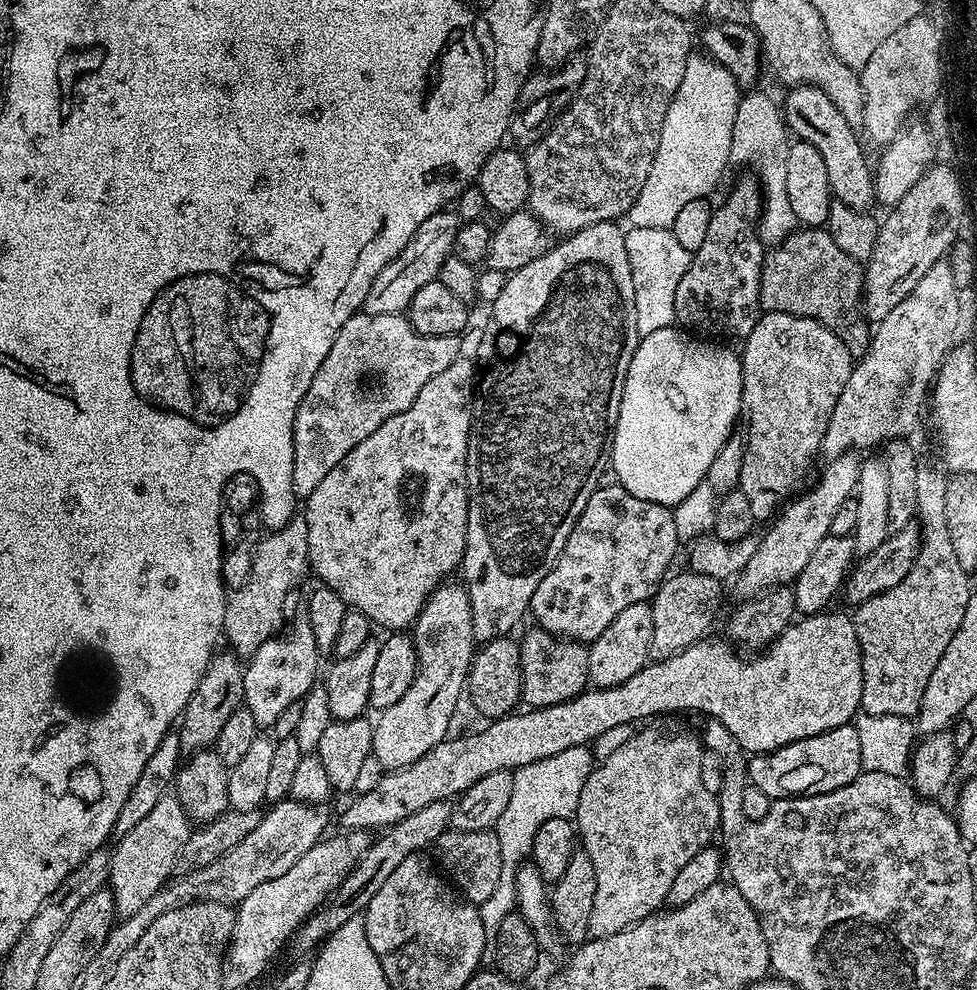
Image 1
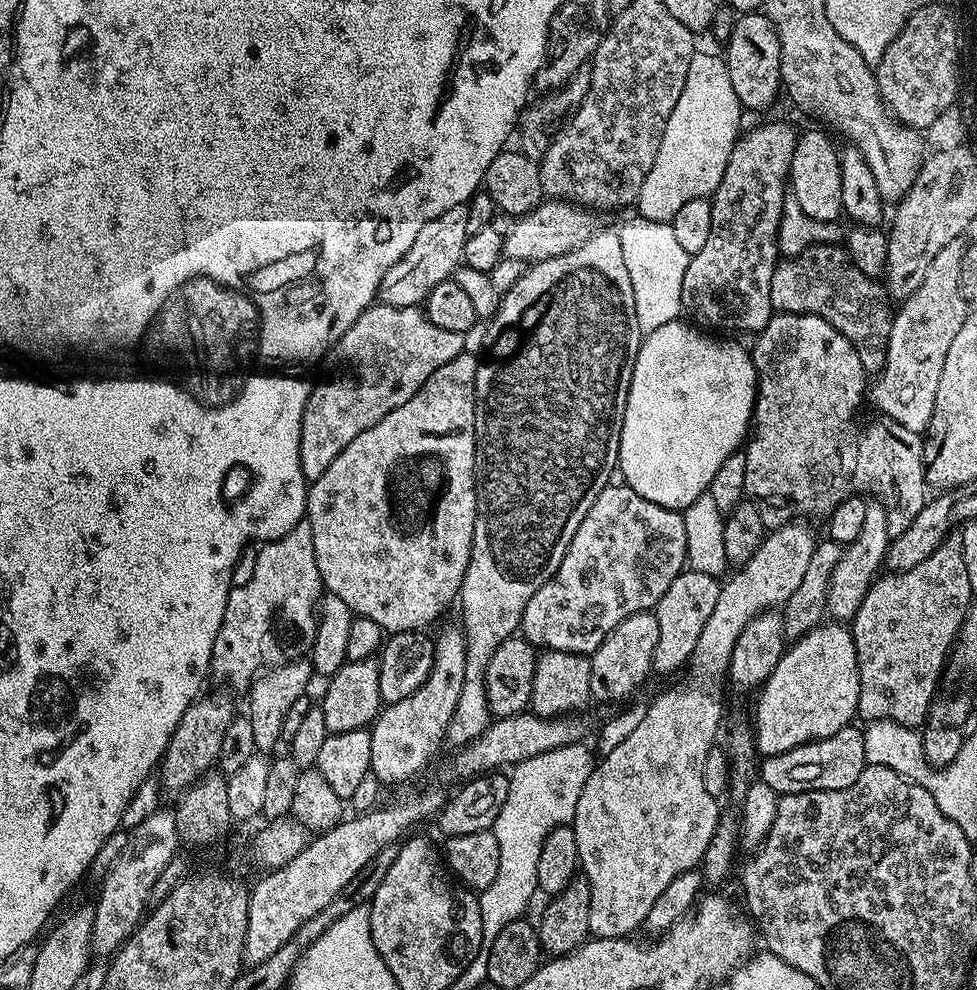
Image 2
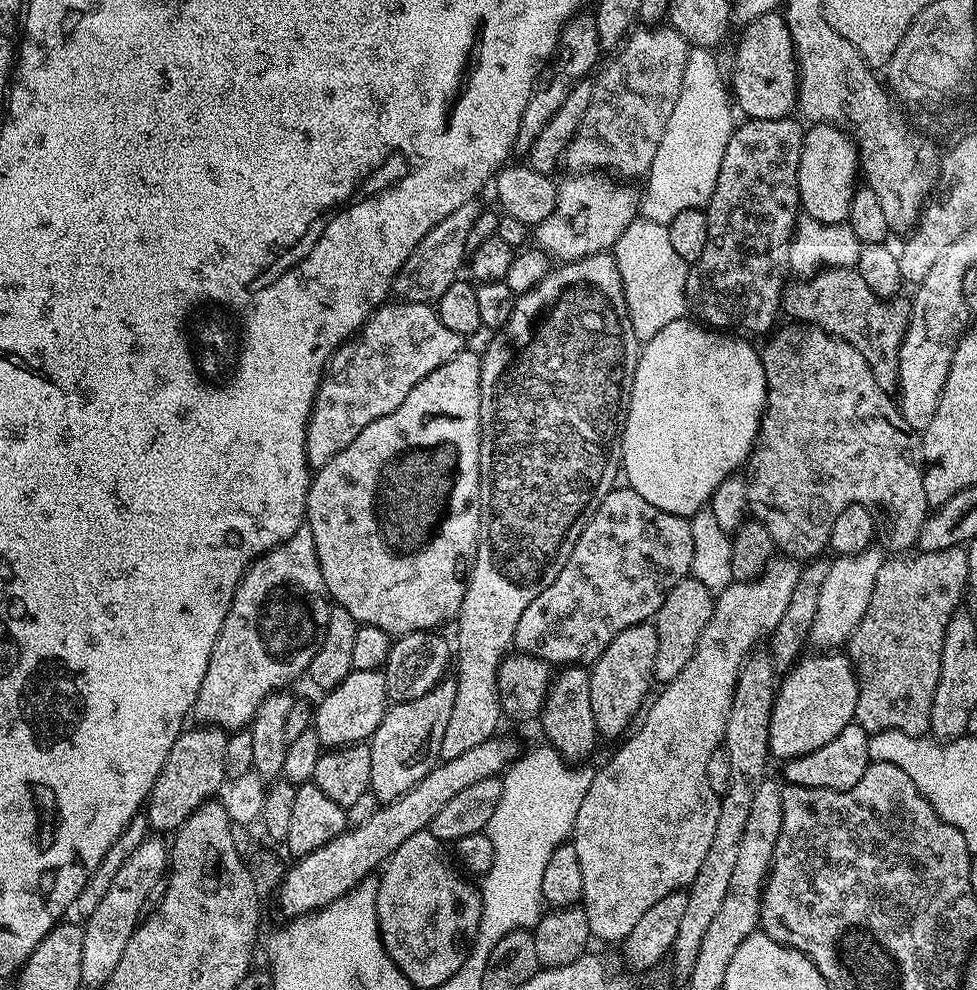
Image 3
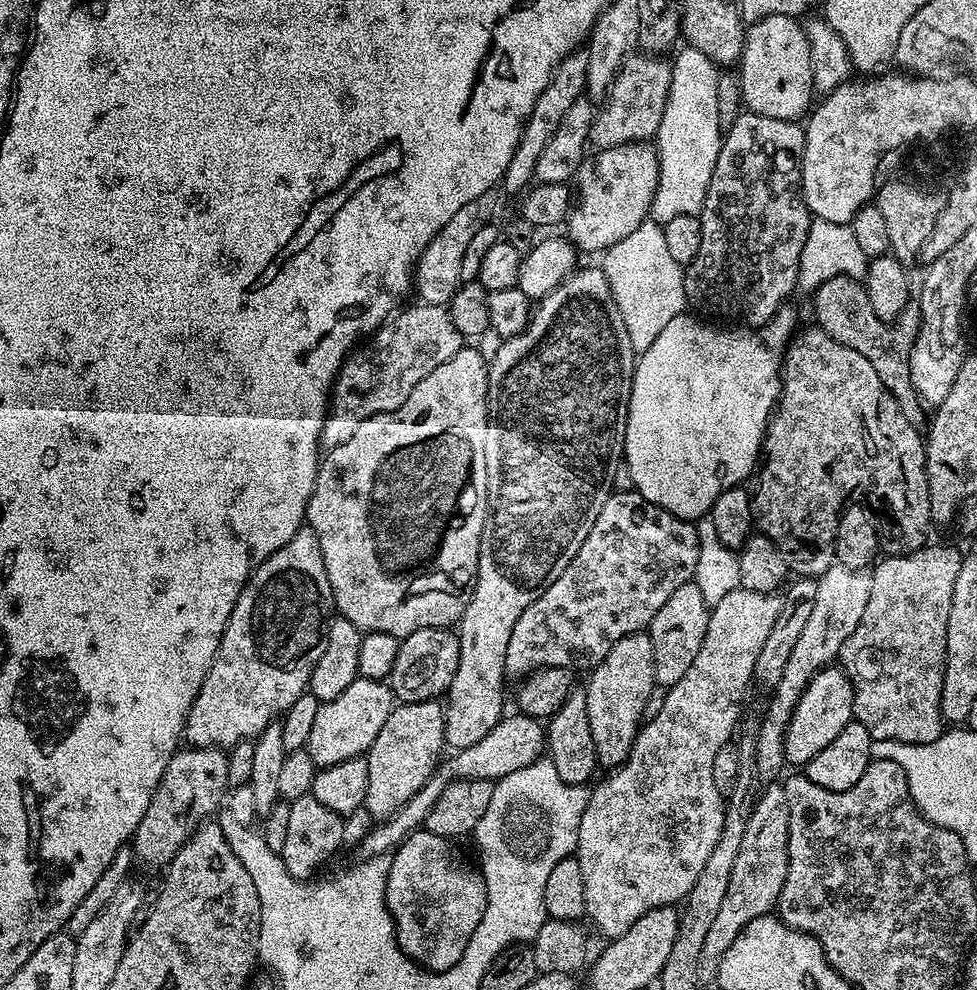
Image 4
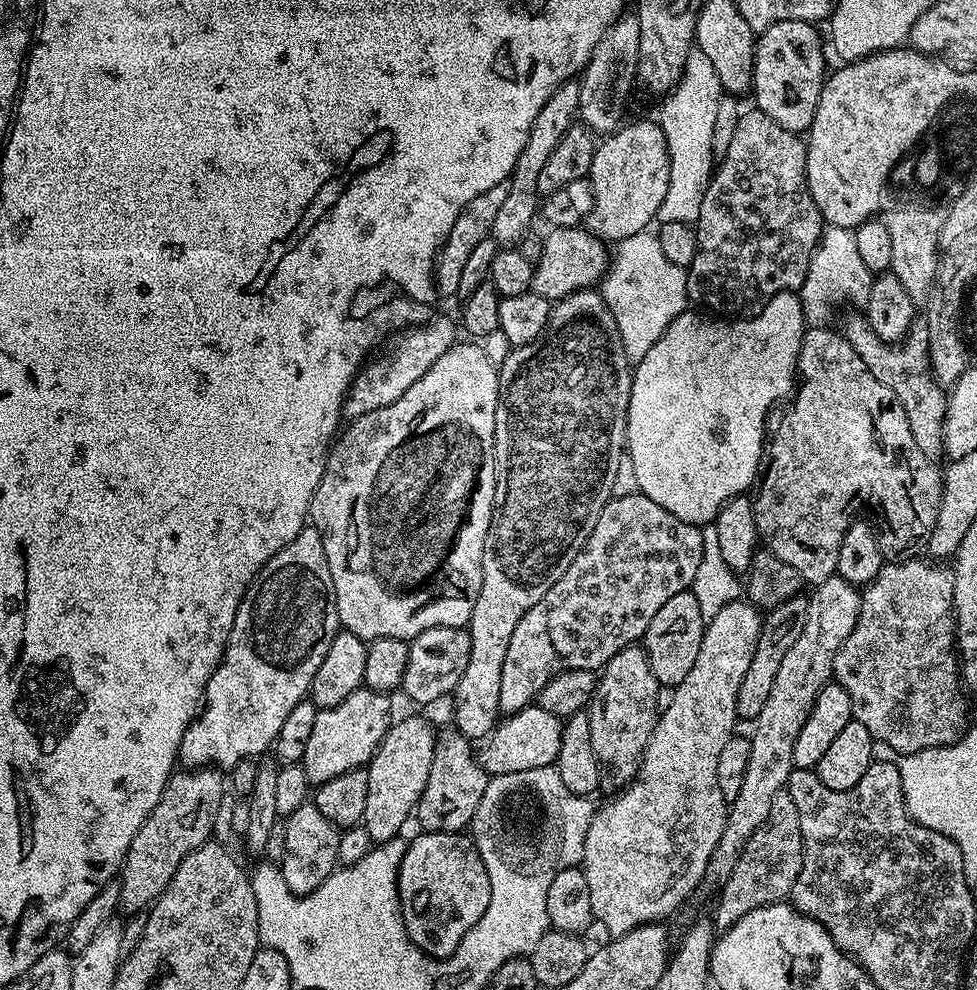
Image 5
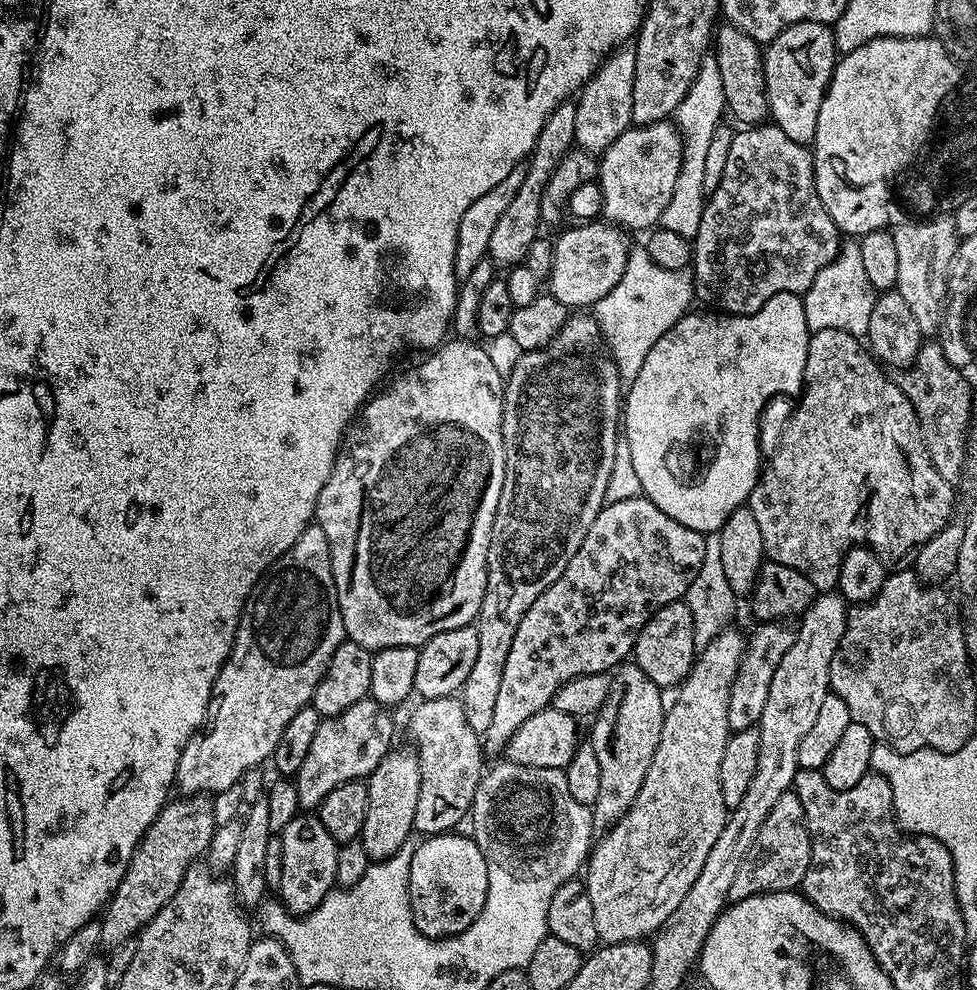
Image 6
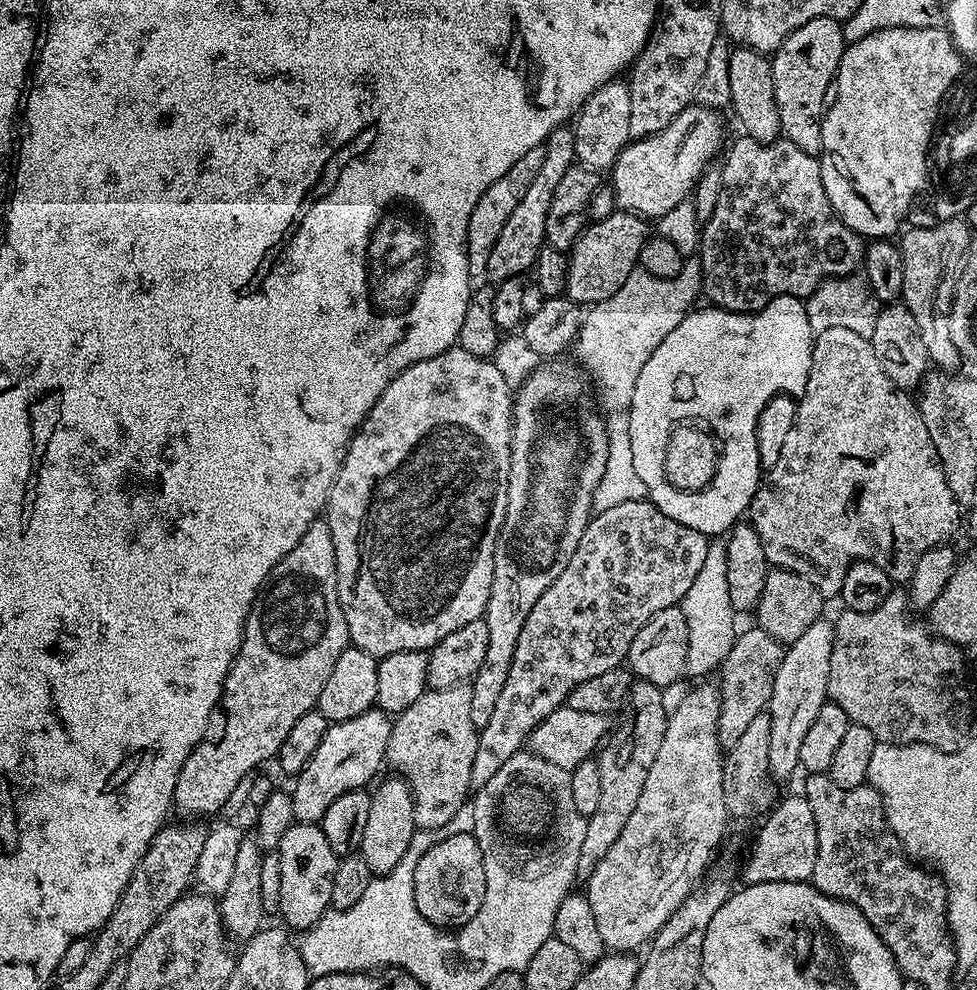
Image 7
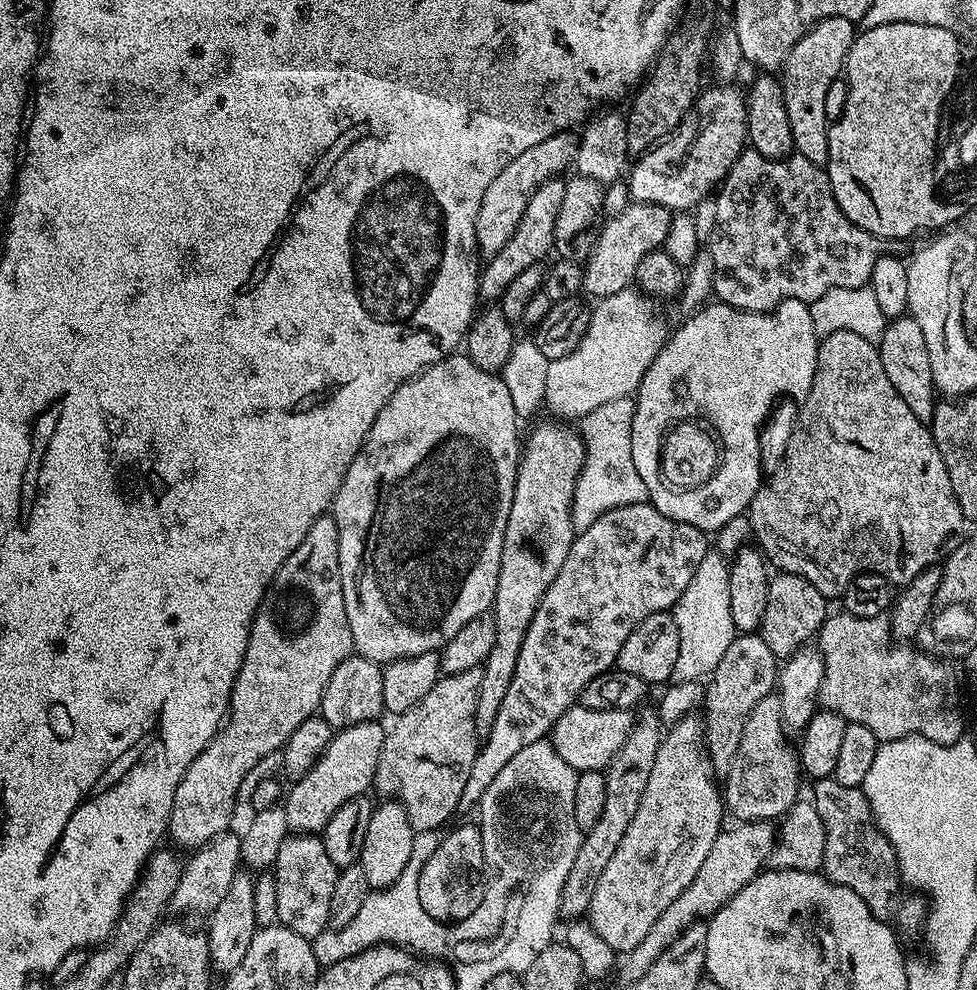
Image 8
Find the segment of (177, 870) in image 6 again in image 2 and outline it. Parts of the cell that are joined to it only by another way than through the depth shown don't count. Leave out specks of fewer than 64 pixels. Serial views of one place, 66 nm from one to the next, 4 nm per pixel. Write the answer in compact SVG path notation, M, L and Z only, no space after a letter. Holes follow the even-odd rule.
M204 694L189 706L170 738L164 759L158 765L158 776L165 789L189 788L199 776L217 767L218 750L222 750L222 738L226 735L226 726L230 726L233 715L232 704L224 696Z

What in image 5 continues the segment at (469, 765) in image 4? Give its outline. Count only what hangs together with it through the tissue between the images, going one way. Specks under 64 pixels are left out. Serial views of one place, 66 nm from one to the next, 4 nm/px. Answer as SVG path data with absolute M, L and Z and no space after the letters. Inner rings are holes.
M538 706L523 708L497 723L492 735L483 741L484 749L481 752L479 749L478 763L492 778L503 778L511 772L551 768L562 746L563 729L561 717L550 714L550 710L542 710Z

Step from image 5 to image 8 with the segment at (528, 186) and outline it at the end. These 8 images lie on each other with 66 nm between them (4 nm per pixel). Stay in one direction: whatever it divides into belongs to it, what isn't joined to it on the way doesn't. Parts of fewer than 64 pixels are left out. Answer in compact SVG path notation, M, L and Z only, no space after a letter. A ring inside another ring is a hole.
M553 178L545 184L540 184L538 190L526 204L526 210L522 214L522 222L514 230L512 237L483 265L480 274L480 291L479 295L484 296L492 302L499 301L500 296L526 270L526 266L534 266L541 263L545 258L544 255L553 251L556 239L554 238L554 224L558 222L558 210L562 206L562 198L566 195L566 183L563 179Z

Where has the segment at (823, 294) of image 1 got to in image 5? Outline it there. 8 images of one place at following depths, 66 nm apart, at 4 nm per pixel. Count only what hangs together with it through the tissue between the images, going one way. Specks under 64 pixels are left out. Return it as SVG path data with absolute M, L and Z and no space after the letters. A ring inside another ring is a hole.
M863 314L846 317L842 334L848 339L850 346L854 346L858 358L862 358L862 362L866 362L866 370L870 370L870 374L874 374L874 378L878 378L878 382L885 384L896 395L898 402L902 402L902 410L906 410L906 418L910 422L910 434L914 434L914 442L918 442L918 450L922 450L922 454L926 454L928 460L939 461L944 455L944 415L948 409L949 393L941 387L932 371L927 319L913 320L912 329L895 346L878 338L878 334L874 334L872 323Z

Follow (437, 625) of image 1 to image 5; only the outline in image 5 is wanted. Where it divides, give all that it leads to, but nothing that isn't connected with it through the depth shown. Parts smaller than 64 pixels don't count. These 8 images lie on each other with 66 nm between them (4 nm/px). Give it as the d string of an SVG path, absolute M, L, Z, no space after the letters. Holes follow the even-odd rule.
M420 716L397 719L382 738L378 750L366 765L368 785L366 786L366 810L363 826L370 834L373 845L393 840L405 830L404 823L413 819L416 804L426 790L430 778L430 766L436 753L437 729L432 729Z

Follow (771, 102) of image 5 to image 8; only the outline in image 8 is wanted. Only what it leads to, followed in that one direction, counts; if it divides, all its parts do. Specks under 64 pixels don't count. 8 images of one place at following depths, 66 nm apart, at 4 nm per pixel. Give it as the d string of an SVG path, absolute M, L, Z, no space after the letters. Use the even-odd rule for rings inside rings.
M841 16L820 20L790 50L782 65L782 87L786 102L786 118L790 118L792 147L802 158L821 166L828 163L828 91L836 79L841 79L848 62L848 51L855 42L858 28Z

